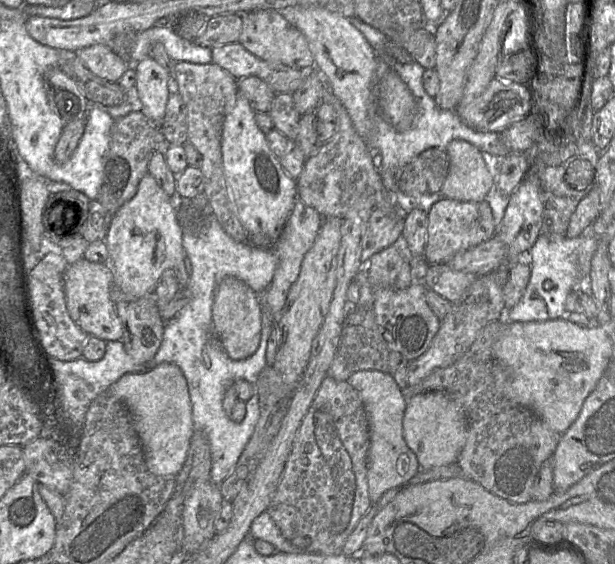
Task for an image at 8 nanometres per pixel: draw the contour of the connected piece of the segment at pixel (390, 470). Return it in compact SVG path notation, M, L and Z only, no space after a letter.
M360 370L346 380L360 395L366 411L370 445L367 455L367 484L372 503L377 503L389 489L400 485L410 486L409 480L420 470L417 457L403 436L403 417L406 399L389 373L377 370Z

